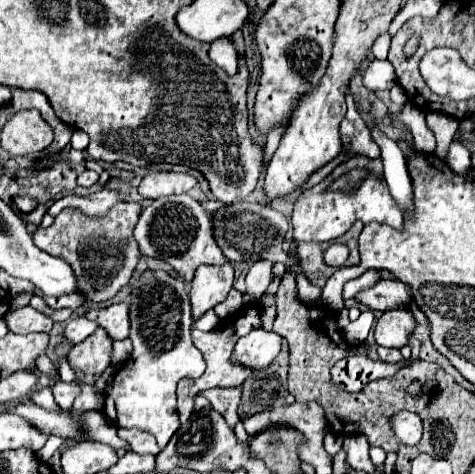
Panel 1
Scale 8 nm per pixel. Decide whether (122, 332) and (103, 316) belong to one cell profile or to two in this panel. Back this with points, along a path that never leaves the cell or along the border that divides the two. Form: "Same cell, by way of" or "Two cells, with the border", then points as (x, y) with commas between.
Same cell, by way of (111, 325)

